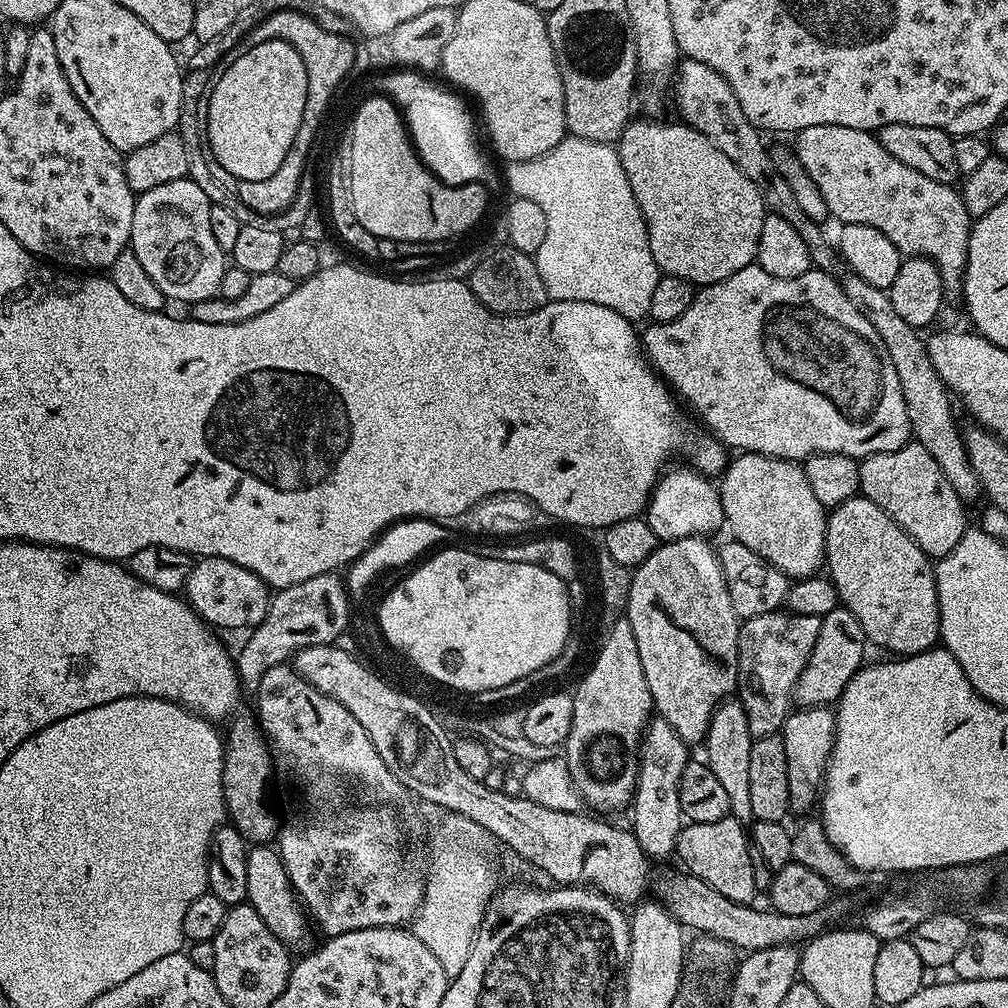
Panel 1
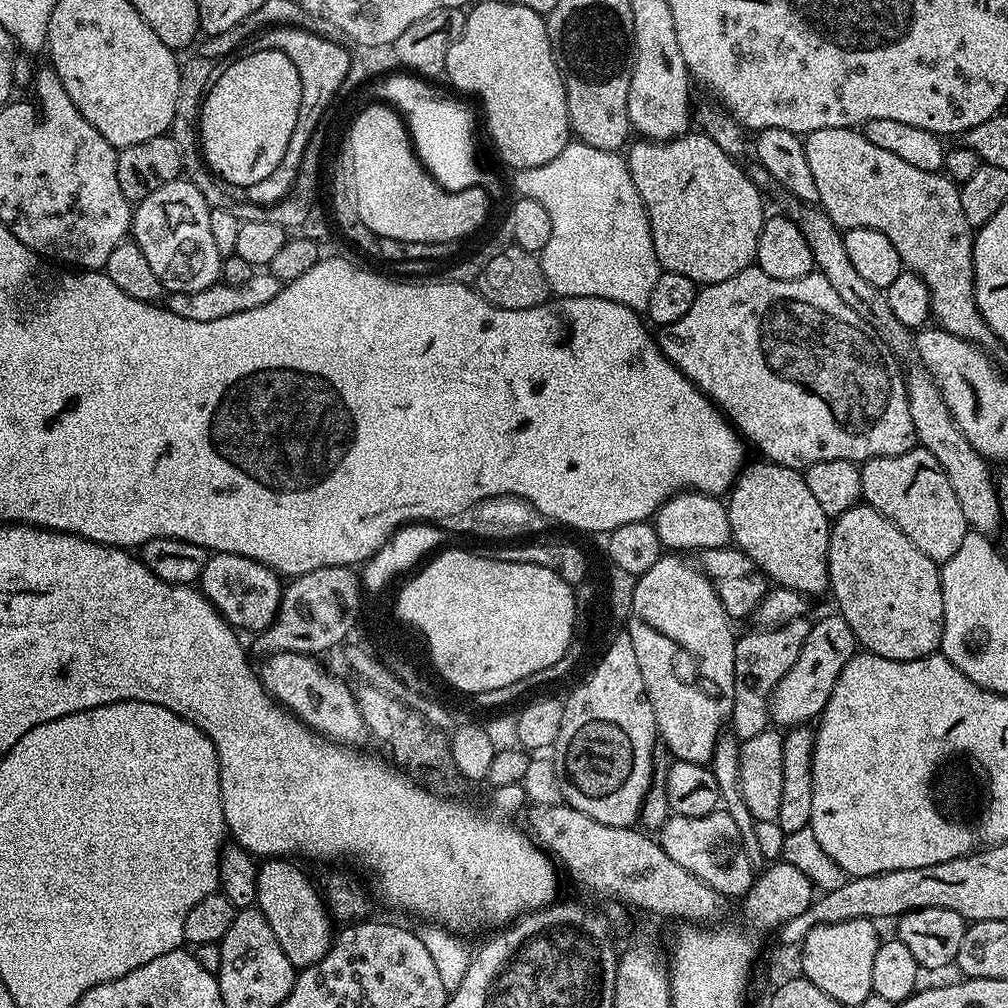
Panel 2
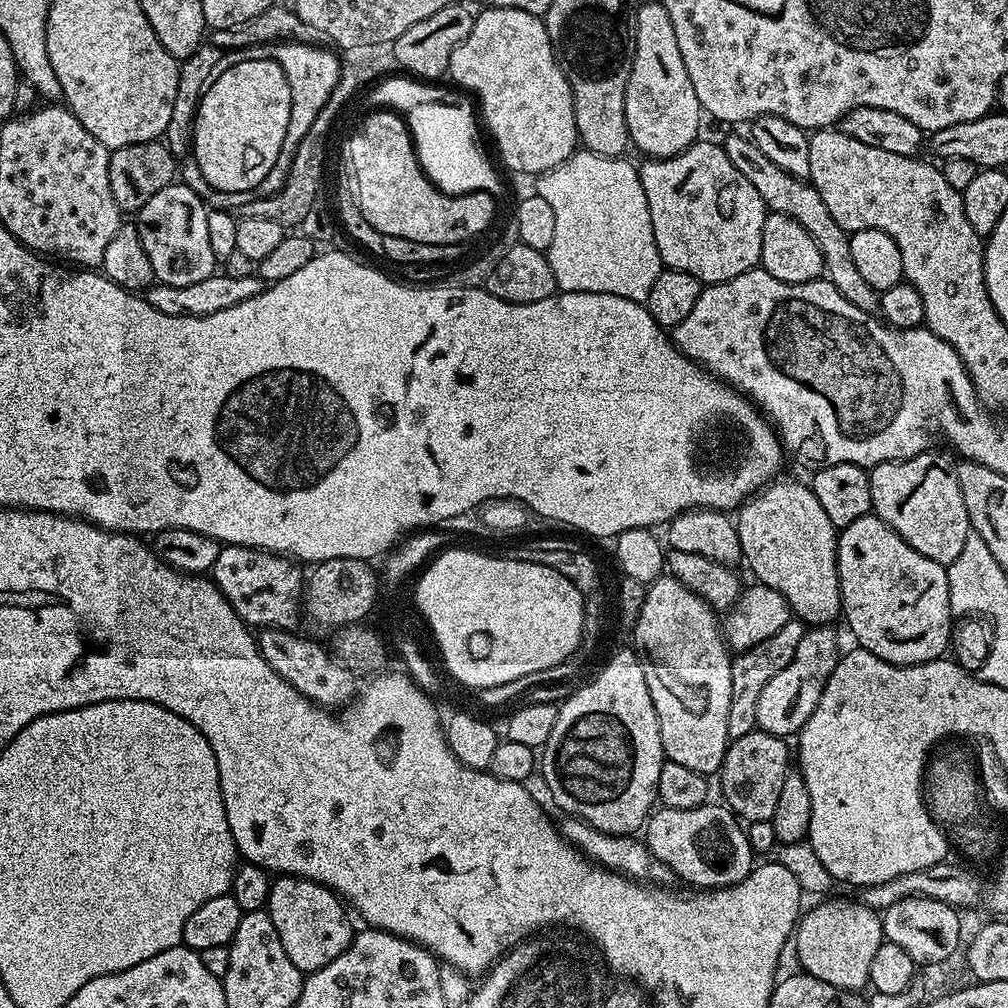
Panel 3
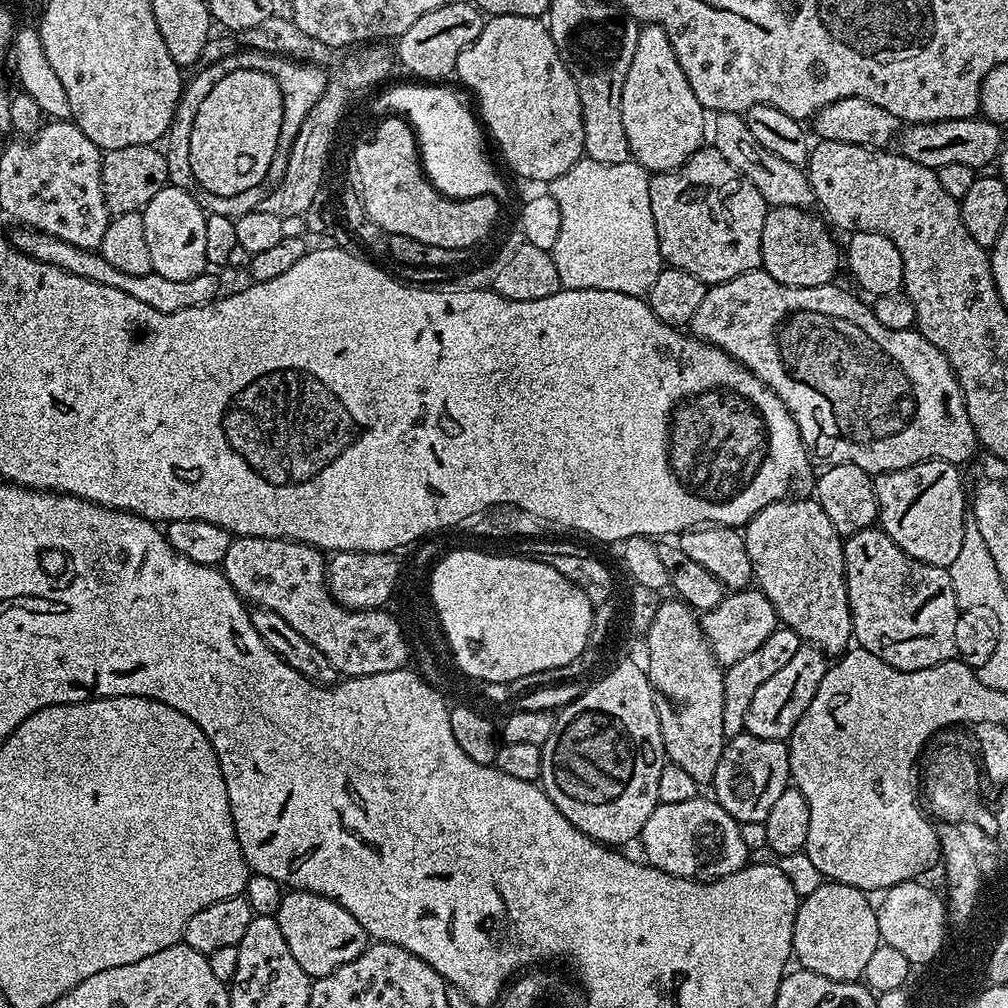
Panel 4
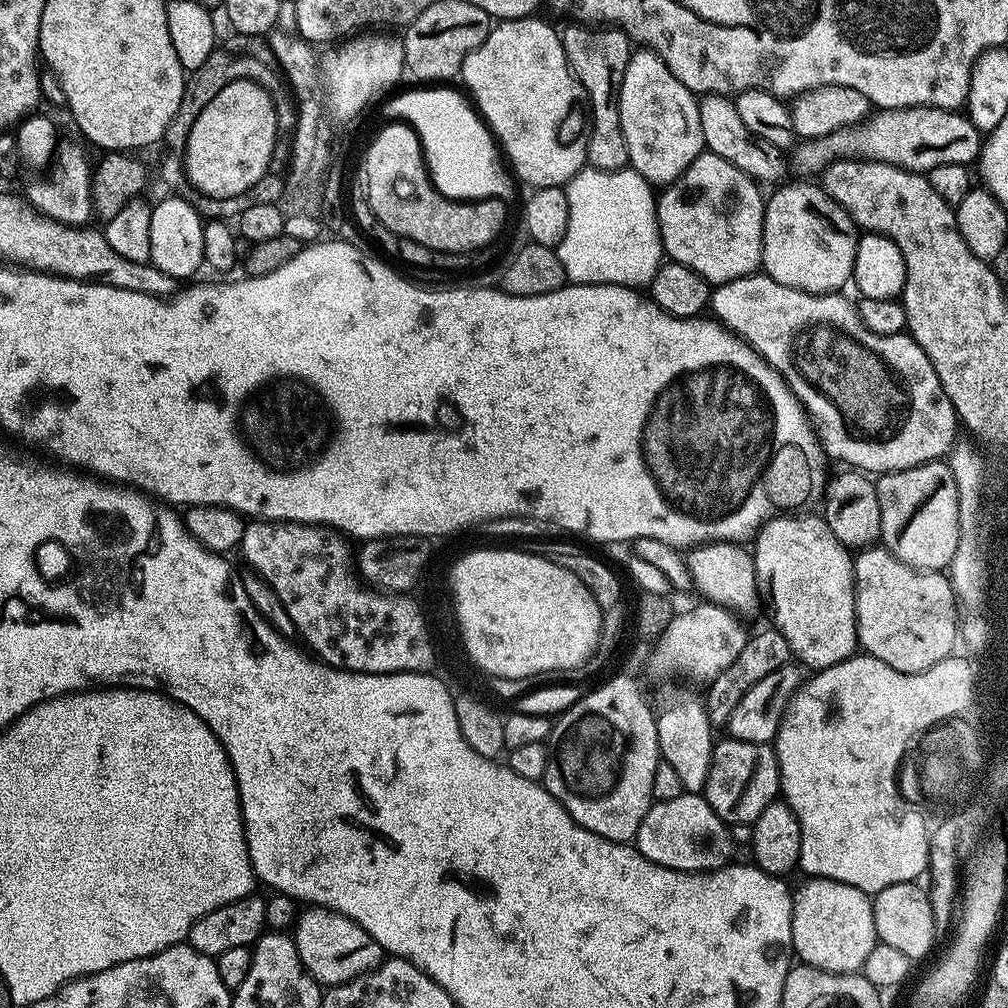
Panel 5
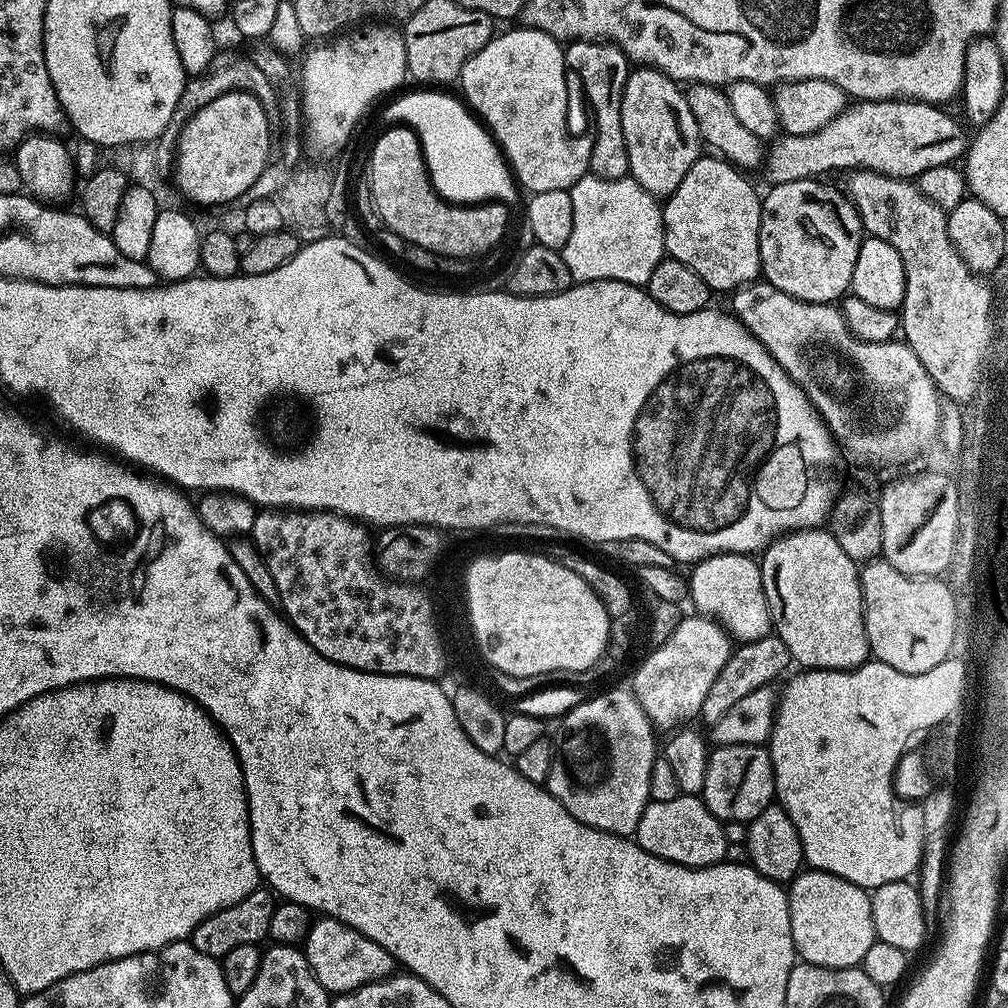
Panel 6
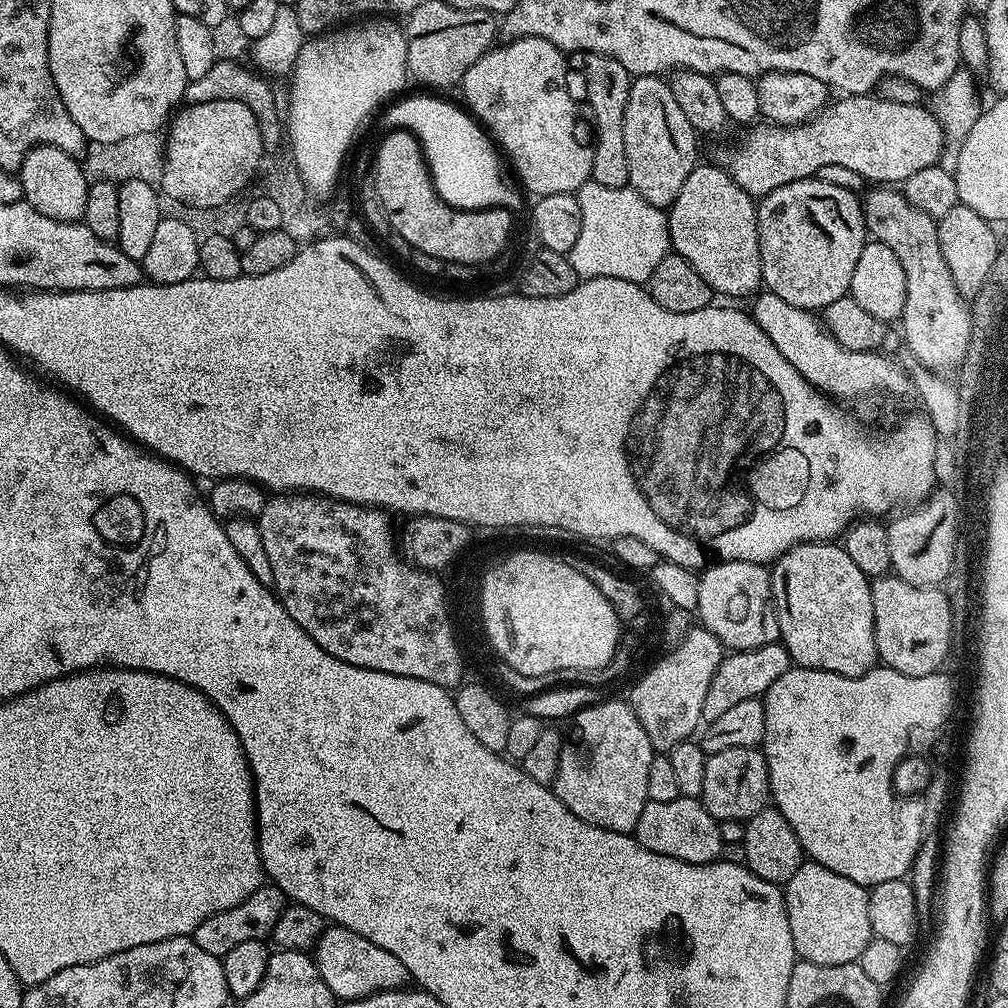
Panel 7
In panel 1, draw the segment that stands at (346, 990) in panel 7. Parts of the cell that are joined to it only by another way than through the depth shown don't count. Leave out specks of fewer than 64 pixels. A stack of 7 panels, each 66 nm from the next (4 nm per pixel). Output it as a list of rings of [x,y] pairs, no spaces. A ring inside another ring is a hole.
[[[264,842],[249,847],[246,858],[246,890],[248,891],[246,903],[254,910],[258,910],[258,918],[262,918],[266,926],[270,926],[270,930],[285,946],[292,950],[304,947],[307,949],[313,943],[312,936],[308,933],[309,917],[296,891],[290,886],[279,851],[275,847],[268,847],[272,846]]]

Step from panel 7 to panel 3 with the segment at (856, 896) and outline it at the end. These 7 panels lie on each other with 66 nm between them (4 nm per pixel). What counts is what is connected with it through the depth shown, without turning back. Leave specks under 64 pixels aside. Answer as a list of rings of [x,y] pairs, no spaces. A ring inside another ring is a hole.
[[[859,899],[852,900],[828,900],[825,904],[816,904],[812,909],[801,915],[794,933],[794,948],[796,944],[796,956],[807,975],[818,978],[835,988],[841,988],[847,992],[863,989],[868,984],[870,974],[870,961],[878,951],[878,946],[885,943],[884,922],[881,913],[875,912],[860,903]]]

